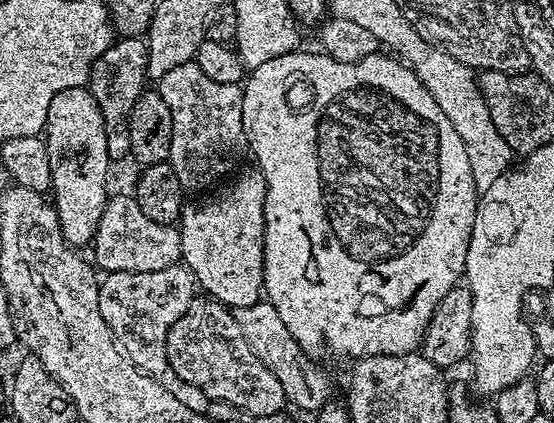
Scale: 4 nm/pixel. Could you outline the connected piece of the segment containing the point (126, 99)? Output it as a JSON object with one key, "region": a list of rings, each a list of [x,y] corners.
{"region":[[[125,36],[113,39],[109,48],[94,62],[92,72],[88,76],[87,89],[98,102],[98,110],[102,110],[102,122],[106,126],[106,150],[109,161],[128,160],[130,150],[130,110],[134,110],[134,102],[146,90],[144,83],[149,83],[148,46],[141,37]]]}

